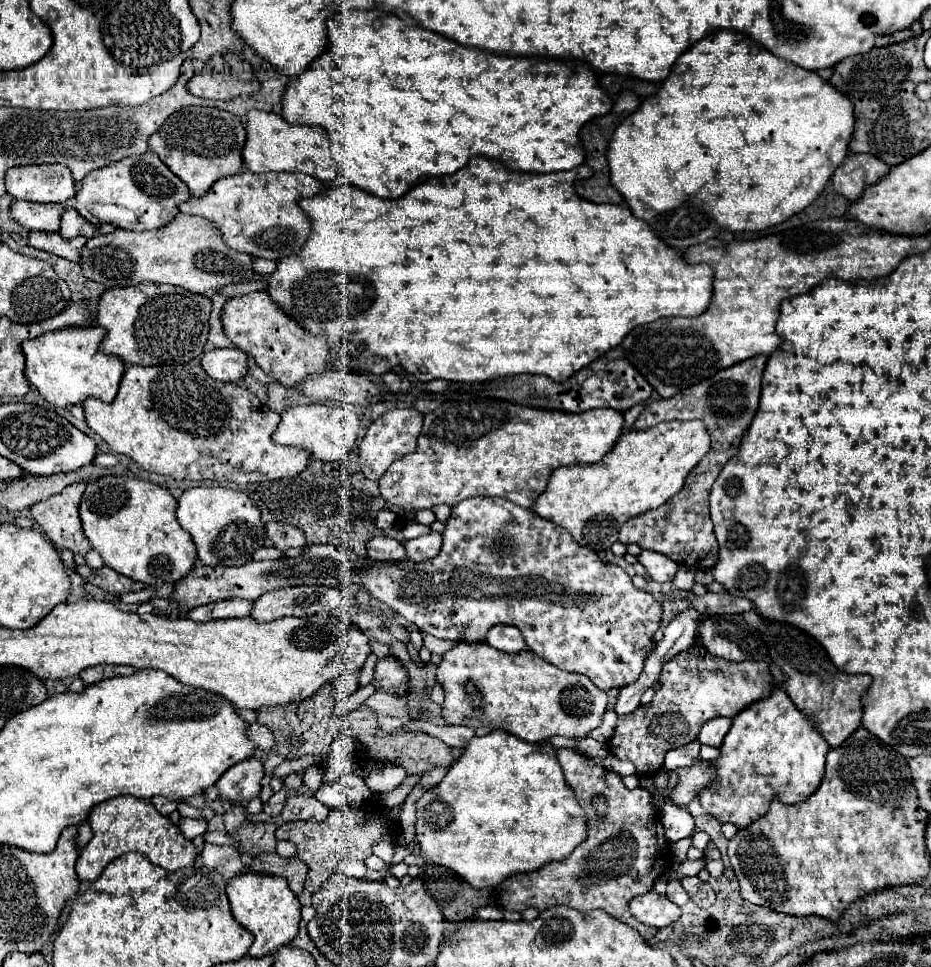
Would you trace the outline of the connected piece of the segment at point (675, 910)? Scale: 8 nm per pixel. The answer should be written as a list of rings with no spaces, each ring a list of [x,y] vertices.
[[[652,890],[632,898],[630,912],[636,920],[648,926],[656,926],[656,928],[664,928],[680,918],[680,908],[672,904],[666,896],[660,896]]]

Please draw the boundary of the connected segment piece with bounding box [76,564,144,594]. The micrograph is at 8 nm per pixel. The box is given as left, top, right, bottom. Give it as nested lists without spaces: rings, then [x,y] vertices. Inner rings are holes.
[[[84,564],[84,566],[78,566],[76,572],[82,576],[82,580],[96,584],[96,586],[104,588],[110,594],[128,594],[128,592],[138,592],[138,590],[144,588],[142,582],[130,580],[128,576],[122,576],[122,574],[118,574],[116,570],[112,570],[108,566],[102,566],[102,568],[94,570],[94,568]]]

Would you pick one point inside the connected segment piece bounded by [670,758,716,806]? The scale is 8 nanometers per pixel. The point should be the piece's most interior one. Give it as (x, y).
(694, 778)

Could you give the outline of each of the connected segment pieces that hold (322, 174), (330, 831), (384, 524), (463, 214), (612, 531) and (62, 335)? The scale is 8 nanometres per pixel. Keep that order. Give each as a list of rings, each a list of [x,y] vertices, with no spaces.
[[[250,110],[246,114],[246,144],[242,160],[250,172],[302,172],[326,184],[338,178],[338,164],[332,158],[328,134],[322,128],[288,124],[274,112]]]
[[[366,804],[360,810],[352,810],[352,808],[340,808],[340,810],[330,810],[328,818],[324,822],[288,822],[278,826],[276,830],[276,838],[280,840],[290,840],[296,850],[298,850],[298,858],[304,860],[308,864],[308,880],[304,884],[304,888],[308,892],[318,892],[322,882],[328,880],[328,876],[334,874],[336,864],[340,860],[366,860],[372,854],[372,844],[380,842],[380,840],[390,840],[390,836],[394,834],[394,826],[396,816],[382,808],[380,804]]]
[[[382,510],[380,514],[378,514],[378,518],[376,518],[376,526],[380,528],[380,530],[388,530],[390,526],[394,526],[398,522],[398,514],[394,514],[394,512],[390,512],[390,510]]]
[[[478,156],[452,176],[434,176],[410,188],[404,196],[400,196],[400,200],[384,200],[350,184],[326,186],[320,194],[298,202],[312,224],[304,250],[278,260],[276,270],[262,276],[260,282],[266,284],[266,294],[286,312],[286,316],[296,320],[306,332],[312,332],[312,336],[324,334],[328,338],[332,362],[340,362],[342,356],[350,354],[352,372],[358,374],[382,376],[400,366],[420,382],[436,378],[454,382],[486,382],[514,374],[544,374],[552,380],[564,382],[574,372],[618,346],[632,328],[666,316],[698,316],[704,308],[708,308],[712,298],[712,268],[708,264],[684,264],[682,254],[668,248],[648,228],[648,224],[634,218],[624,204],[594,204],[582,200],[572,188],[576,178],[578,174],[574,170],[550,174],[510,172],[500,164]]]
[[[700,420],[692,422],[662,422],[648,430],[628,430],[620,436],[614,450],[604,456],[602,462],[596,464],[576,464],[566,468],[556,468],[552,476],[548,478],[548,488],[536,498],[536,504],[532,510],[544,518],[552,520],[556,526],[572,532],[572,538],[578,544],[584,544],[586,548],[608,550],[618,540],[618,530],[626,520],[632,516],[658,508],[666,500],[670,500],[674,494],[682,490],[682,484],[686,476],[696,468],[696,464],[708,454],[710,448],[710,436],[706,432],[706,426]]]
[[[84,326],[62,328],[22,342],[28,382],[34,384],[42,398],[46,398],[52,406],[70,408],[74,404],[82,404],[90,396],[102,402],[112,402],[116,398],[118,384],[124,374],[124,362],[116,356],[106,356],[98,350],[98,342],[102,340],[102,336],[104,328]]]

